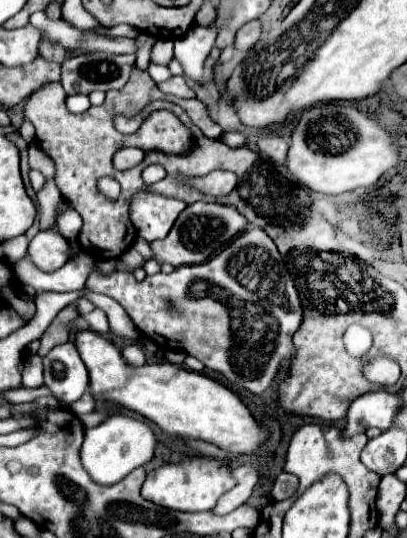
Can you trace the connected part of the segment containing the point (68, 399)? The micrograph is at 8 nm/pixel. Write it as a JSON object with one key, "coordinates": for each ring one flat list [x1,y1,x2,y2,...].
{"coordinates":[[71,341,51,349,43,359,45,367,45,387,59,399,61,409,71,411,71,405,87,391,89,377,87,367,81,361,75,345]]}

